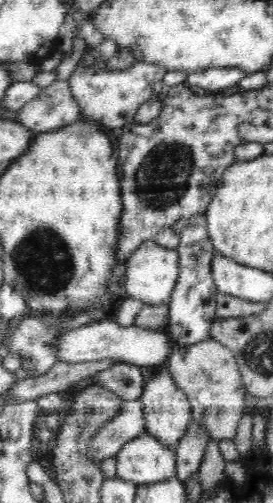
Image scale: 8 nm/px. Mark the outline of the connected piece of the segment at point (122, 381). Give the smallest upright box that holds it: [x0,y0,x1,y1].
[90,363,145,401]

